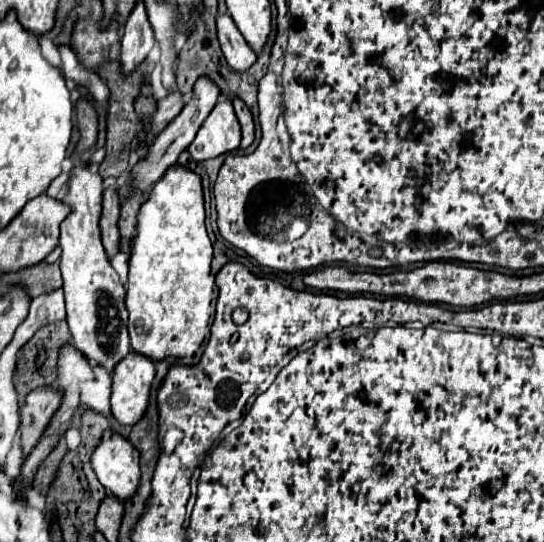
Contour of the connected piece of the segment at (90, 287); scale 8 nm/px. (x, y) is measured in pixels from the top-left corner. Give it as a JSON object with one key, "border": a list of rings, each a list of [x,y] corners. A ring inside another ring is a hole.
{"border":[[[85,98],[77,100],[77,126],[81,140],[75,148],[75,154],[71,156],[73,162],[73,174],[69,180],[69,194],[63,198],[67,206],[71,206],[71,214],[61,222],[61,276],[63,276],[63,292],[65,292],[65,304],[67,304],[67,324],[73,336],[73,346],[91,362],[97,366],[103,366],[109,374],[113,374],[115,366],[131,352],[129,346],[129,334],[127,334],[127,310],[125,310],[125,290],[119,284],[119,276],[113,270],[105,248],[101,244],[101,232],[99,232],[99,212],[101,212],[101,200],[103,200],[103,180],[99,174],[89,172],[87,162],[83,156],[87,156],[97,140],[97,114],[93,110],[93,104]]]}

